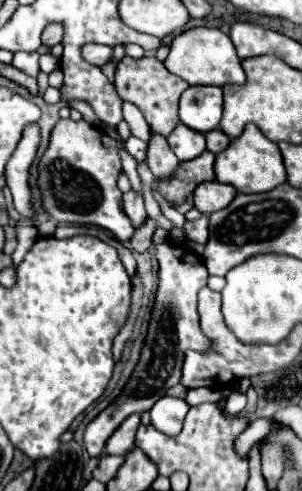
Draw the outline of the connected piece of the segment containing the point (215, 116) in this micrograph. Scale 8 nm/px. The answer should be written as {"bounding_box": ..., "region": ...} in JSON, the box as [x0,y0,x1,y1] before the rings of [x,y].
{"bounding_box":[179,85,223,133],"region":[[[197,85],[183,91],[179,99],[179,119],[187,127],[207,133],[219,127],[223,115],[223,91],[221,87]]]}

